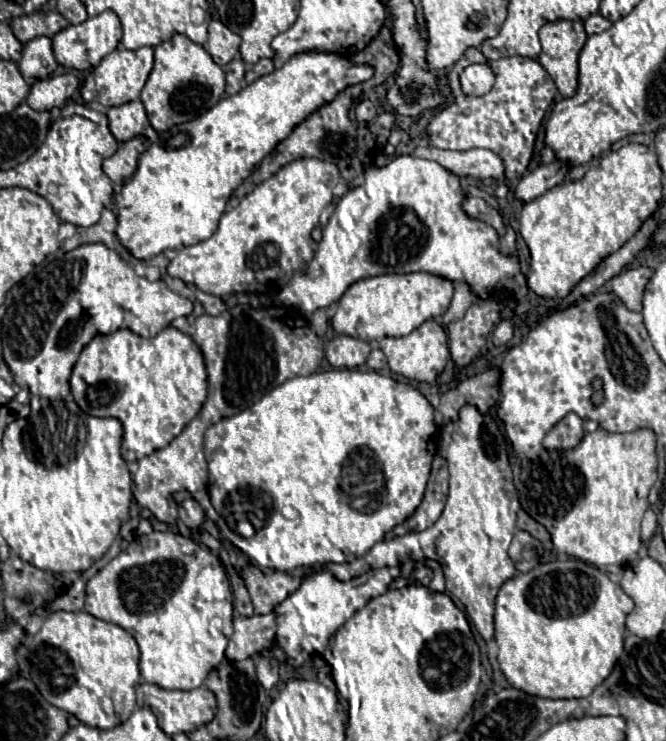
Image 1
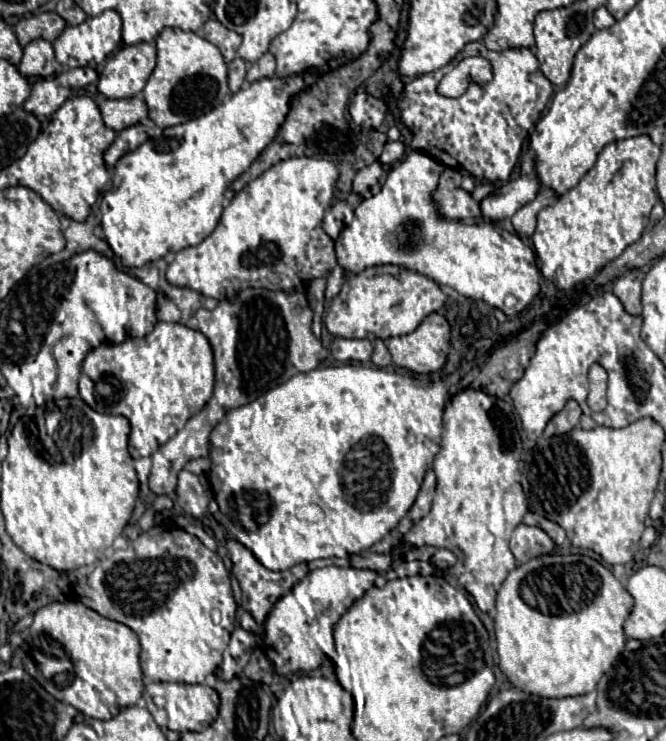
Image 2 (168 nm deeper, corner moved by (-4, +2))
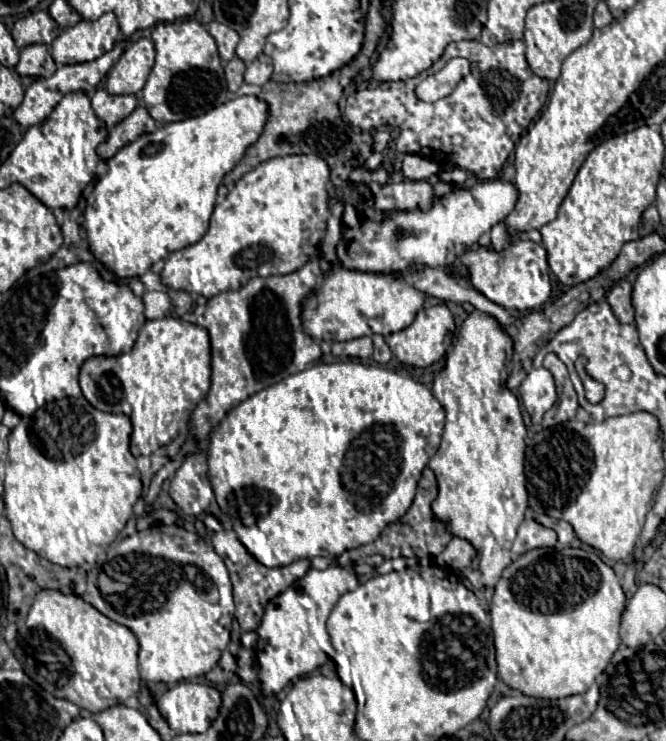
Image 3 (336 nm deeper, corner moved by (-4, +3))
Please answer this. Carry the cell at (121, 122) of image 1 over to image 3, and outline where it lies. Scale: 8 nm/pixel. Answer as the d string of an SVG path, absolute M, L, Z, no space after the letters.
M98 89L92 97L92 109L98 119L108 125L108 129L124 121L124 117L128 117L128 113L136 109L136 105L140 105L140 99L136 95L110 95L104 89Z

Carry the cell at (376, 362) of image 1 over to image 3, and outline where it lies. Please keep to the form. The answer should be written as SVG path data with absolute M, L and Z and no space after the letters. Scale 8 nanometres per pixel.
M374 335L372 337L372 341L374 341L374 361L376 363L388 363L392 358L392 352L390 347L384 343L384 337L382 335Z

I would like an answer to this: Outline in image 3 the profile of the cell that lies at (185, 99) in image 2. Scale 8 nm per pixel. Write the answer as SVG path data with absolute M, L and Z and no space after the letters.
M196 19L174 23L158 23L152 29L156 47L156 63L142 89L142 105L158 123L184 121L198 117L228 99L224 69L216 49L216 41Z

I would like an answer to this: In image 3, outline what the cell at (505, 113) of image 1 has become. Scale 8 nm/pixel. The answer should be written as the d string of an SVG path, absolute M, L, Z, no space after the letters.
M460 41L460 43L450 43L442 55L440 61L450 61L454 57L464 57L472 61L472 73L464 77L456 91L438 103L424 103L418 101L418 97L412 97L416 85L424 79L424 75L418 75L414 79L406 81L394 81L394 83L380 83L376 89L360 89L352 93L346 99L346 117L352 125L360 129L378 129L384 125L398 127L398 151L402 153L416 153L424 159L436 161L442 165L442 161L450 161L452 165L472 171L480 179L496 179L500 169L504 167L508 155L512 153L516 141L520 139L522 131L530 125L530 121L540 113L548 99L548 89L550 83L542 77L536 77L526 61L526 45L522 41L510 41L510 43L500 43L494 47L486 47L480 41Z

